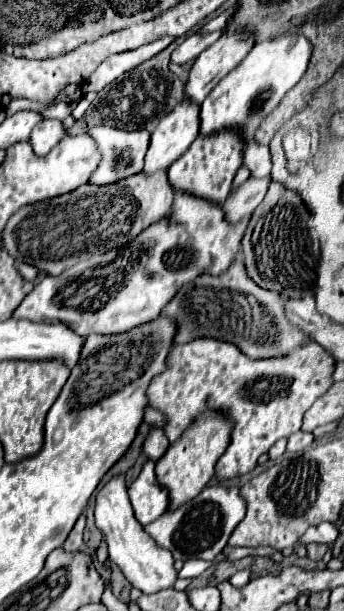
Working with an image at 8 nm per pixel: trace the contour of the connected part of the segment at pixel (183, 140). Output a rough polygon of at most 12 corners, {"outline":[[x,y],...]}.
{"outline":[[185,99],[151,135],[145,175],[167,171],[199,135]]}

